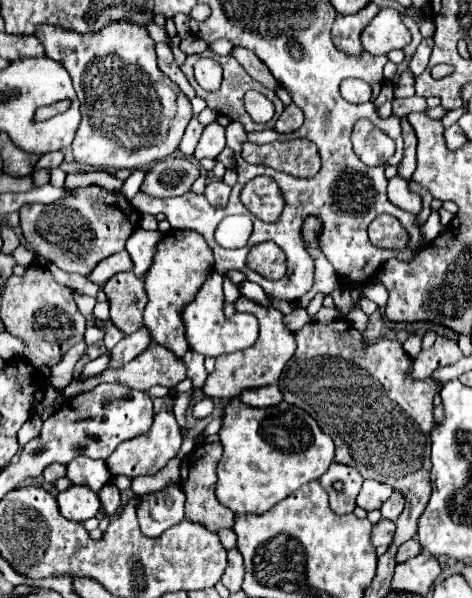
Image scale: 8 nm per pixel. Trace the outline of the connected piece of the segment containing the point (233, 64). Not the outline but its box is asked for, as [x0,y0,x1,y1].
[182,48,284,132]

